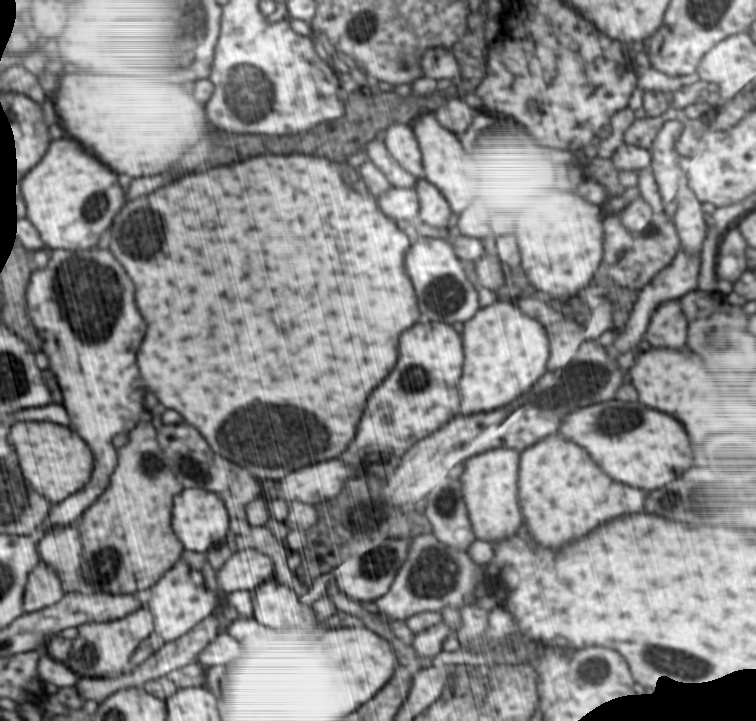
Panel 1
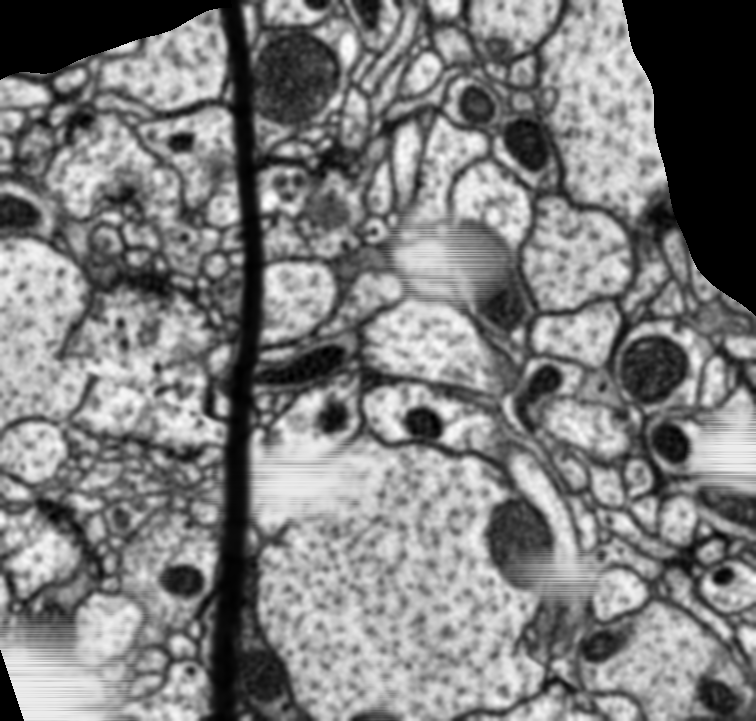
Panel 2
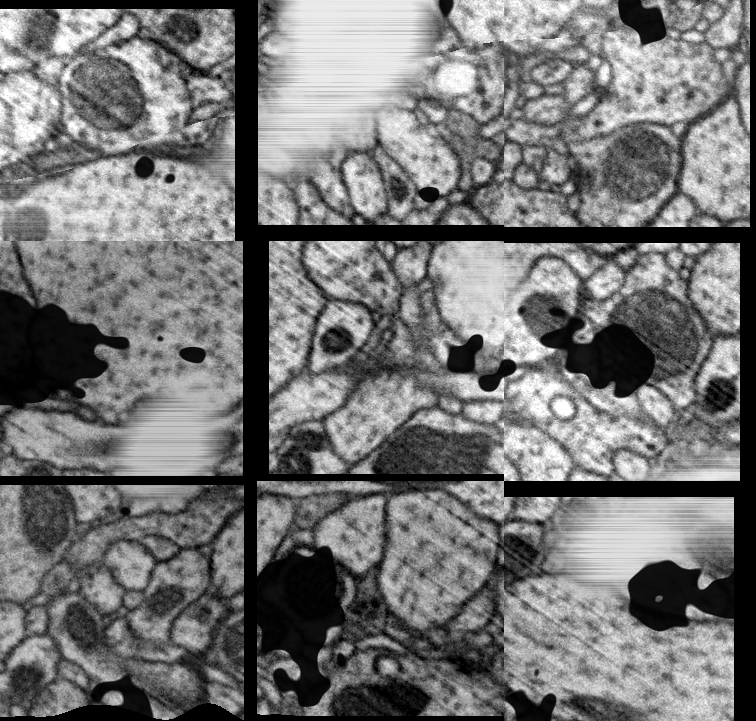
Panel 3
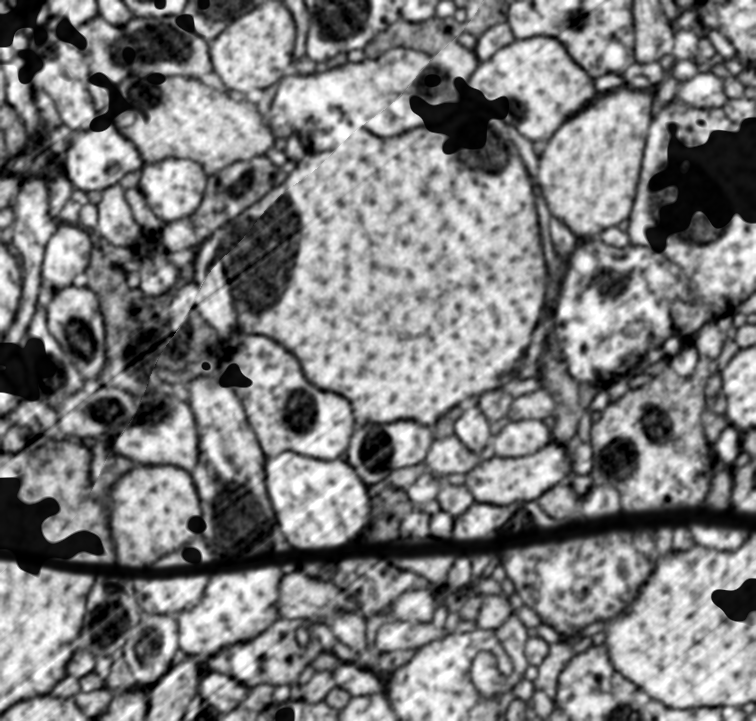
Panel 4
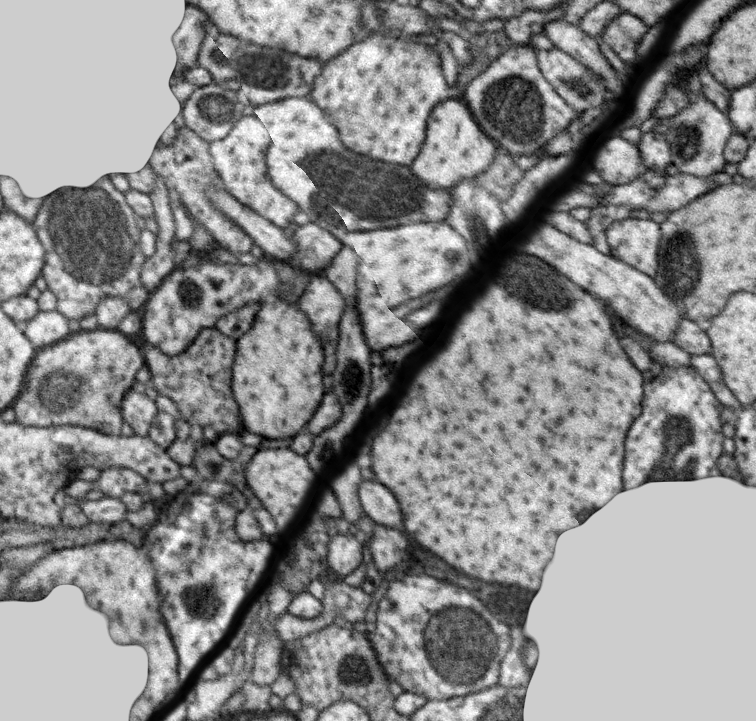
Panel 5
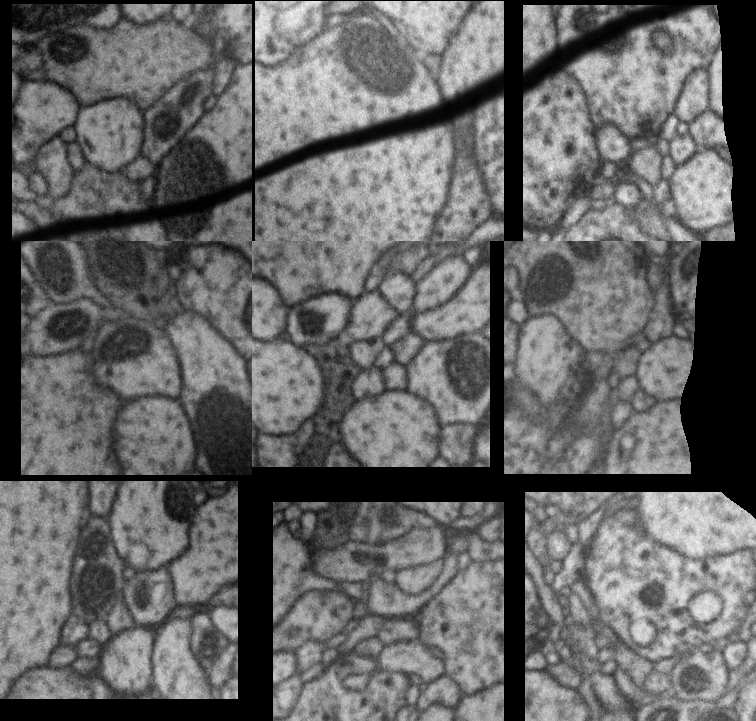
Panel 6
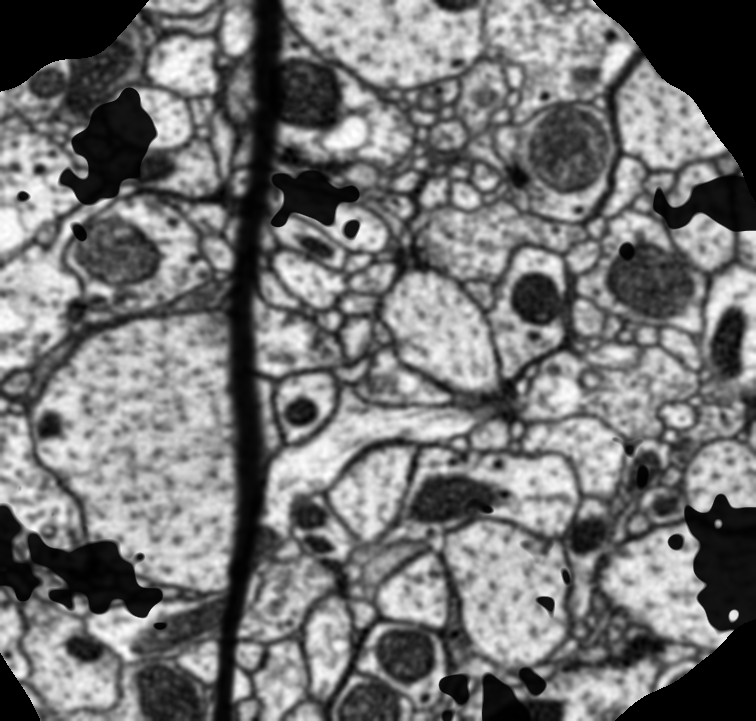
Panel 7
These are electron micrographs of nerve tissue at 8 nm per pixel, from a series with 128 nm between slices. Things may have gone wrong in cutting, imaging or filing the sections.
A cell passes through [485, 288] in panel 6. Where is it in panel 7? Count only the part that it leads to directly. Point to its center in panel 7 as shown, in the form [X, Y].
[317, 286]

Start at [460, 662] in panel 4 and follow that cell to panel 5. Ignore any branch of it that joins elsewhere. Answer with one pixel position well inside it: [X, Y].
[139, 409]

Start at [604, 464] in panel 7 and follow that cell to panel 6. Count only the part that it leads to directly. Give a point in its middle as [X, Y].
[227, 533]

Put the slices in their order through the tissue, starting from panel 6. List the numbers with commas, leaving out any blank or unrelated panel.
6, 4, 1, 2, 5, 3, 7

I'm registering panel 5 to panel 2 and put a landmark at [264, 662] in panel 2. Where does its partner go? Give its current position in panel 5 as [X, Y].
[495, 592]

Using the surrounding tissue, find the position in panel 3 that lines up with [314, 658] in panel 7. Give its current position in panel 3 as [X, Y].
[216, 572]

